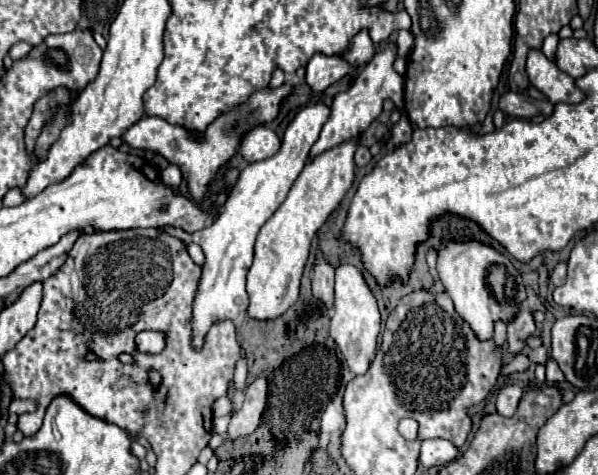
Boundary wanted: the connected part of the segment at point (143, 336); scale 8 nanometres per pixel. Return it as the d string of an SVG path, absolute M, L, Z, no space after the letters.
M139 332L137 348L147 354L159 354L165 348L165 336L161 332Z

